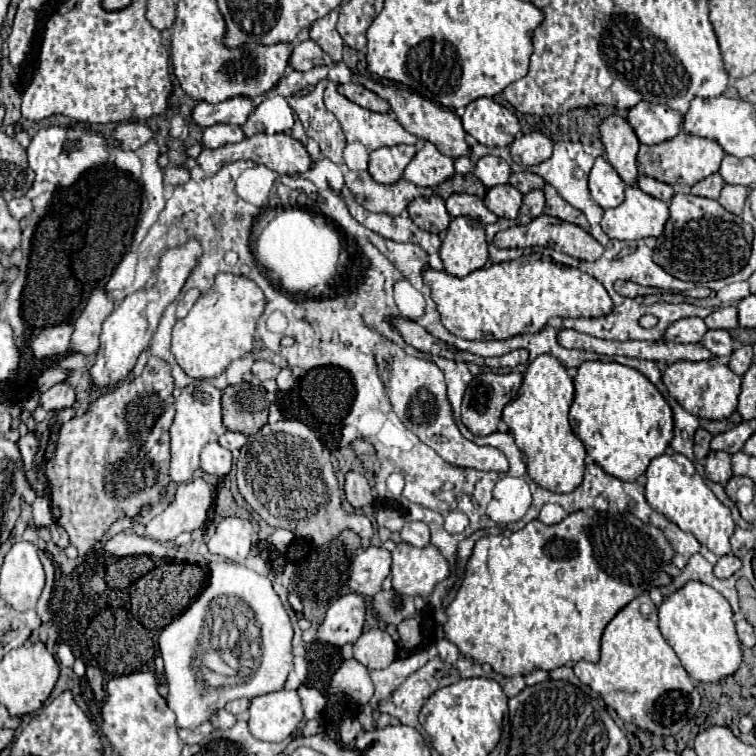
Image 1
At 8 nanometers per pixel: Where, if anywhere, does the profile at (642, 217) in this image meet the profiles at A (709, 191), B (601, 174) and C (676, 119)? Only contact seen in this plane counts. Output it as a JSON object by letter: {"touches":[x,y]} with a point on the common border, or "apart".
{"A":"apart","B":{"touches":[621,202]},"C":"apart"}

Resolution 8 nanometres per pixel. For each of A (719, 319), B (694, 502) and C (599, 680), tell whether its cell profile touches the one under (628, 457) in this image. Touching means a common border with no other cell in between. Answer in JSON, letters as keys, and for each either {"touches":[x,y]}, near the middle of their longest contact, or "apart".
{"A":"apart","B":{"touches":[651,461]},"C":"apart"}

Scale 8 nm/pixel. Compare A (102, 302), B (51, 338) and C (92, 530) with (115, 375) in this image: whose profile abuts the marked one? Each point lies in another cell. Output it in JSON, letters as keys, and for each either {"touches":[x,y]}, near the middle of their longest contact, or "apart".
{"A":{"touches":[101,328]},"B":"apart","C":{"touches":[118,383]}}

